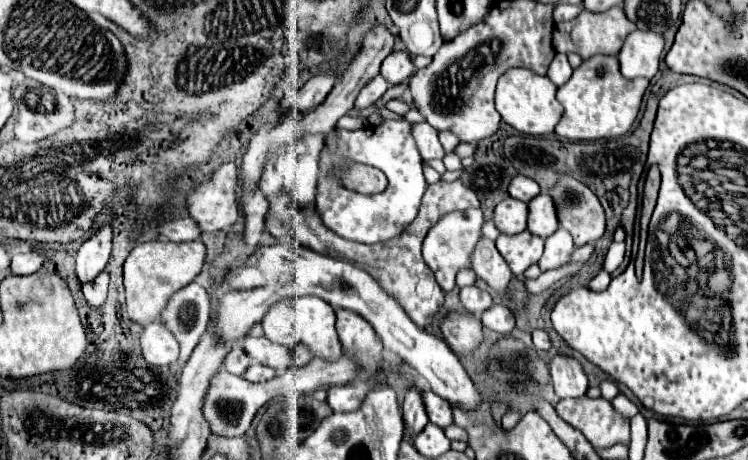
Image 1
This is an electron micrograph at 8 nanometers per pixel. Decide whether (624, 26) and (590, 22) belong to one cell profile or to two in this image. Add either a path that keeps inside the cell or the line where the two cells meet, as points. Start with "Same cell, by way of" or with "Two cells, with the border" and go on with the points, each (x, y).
Same cell, by way of (607, 25)

